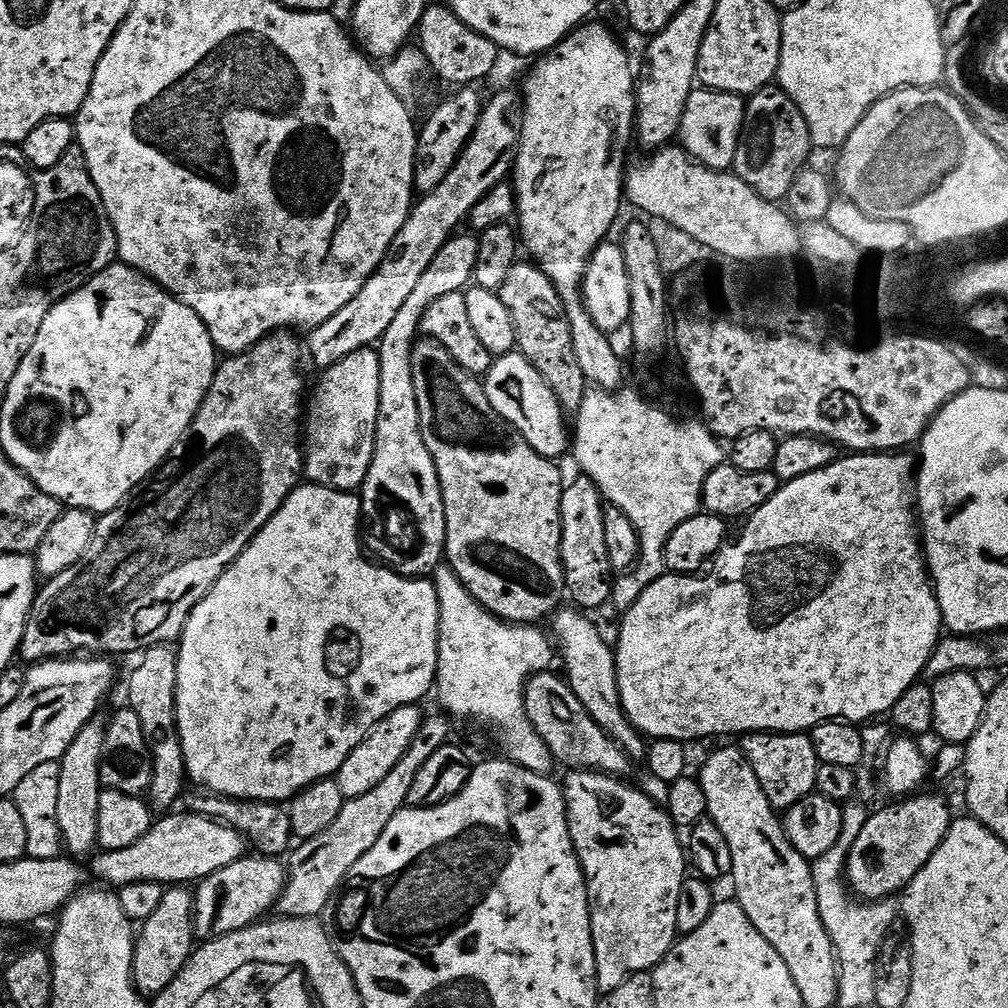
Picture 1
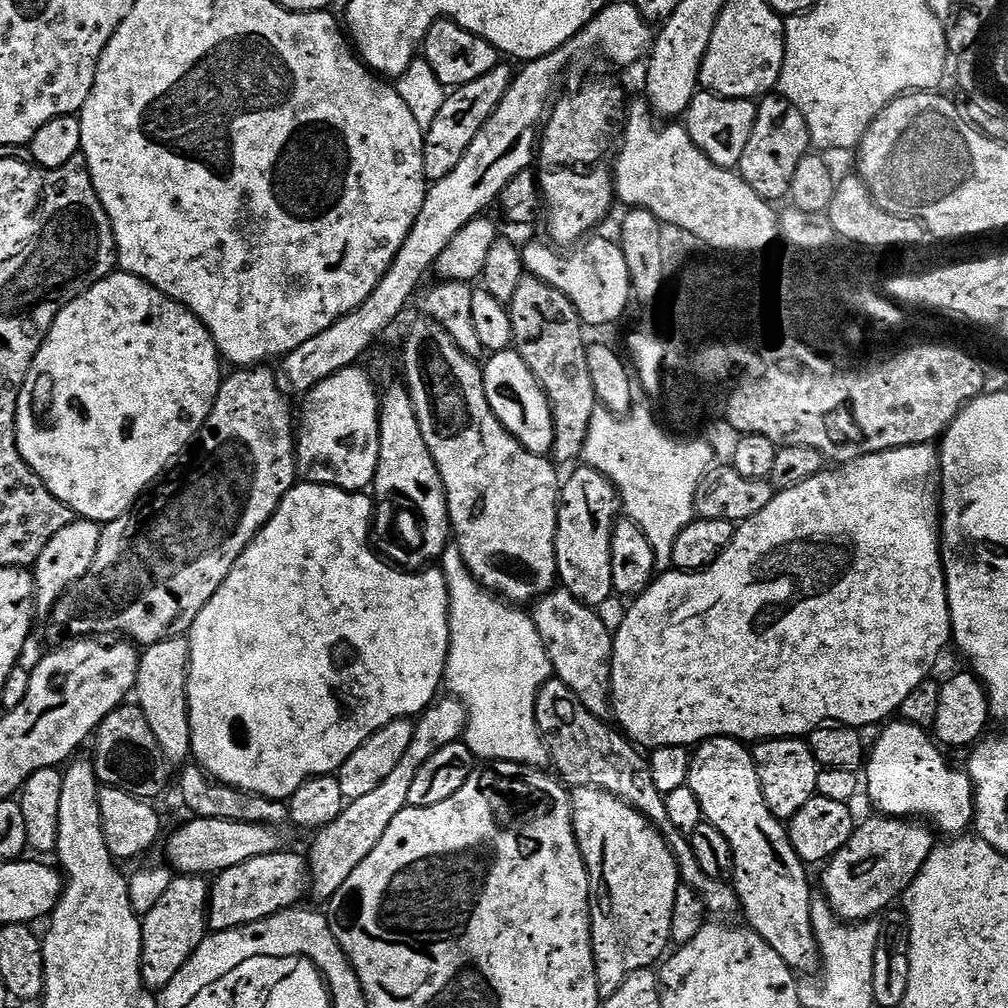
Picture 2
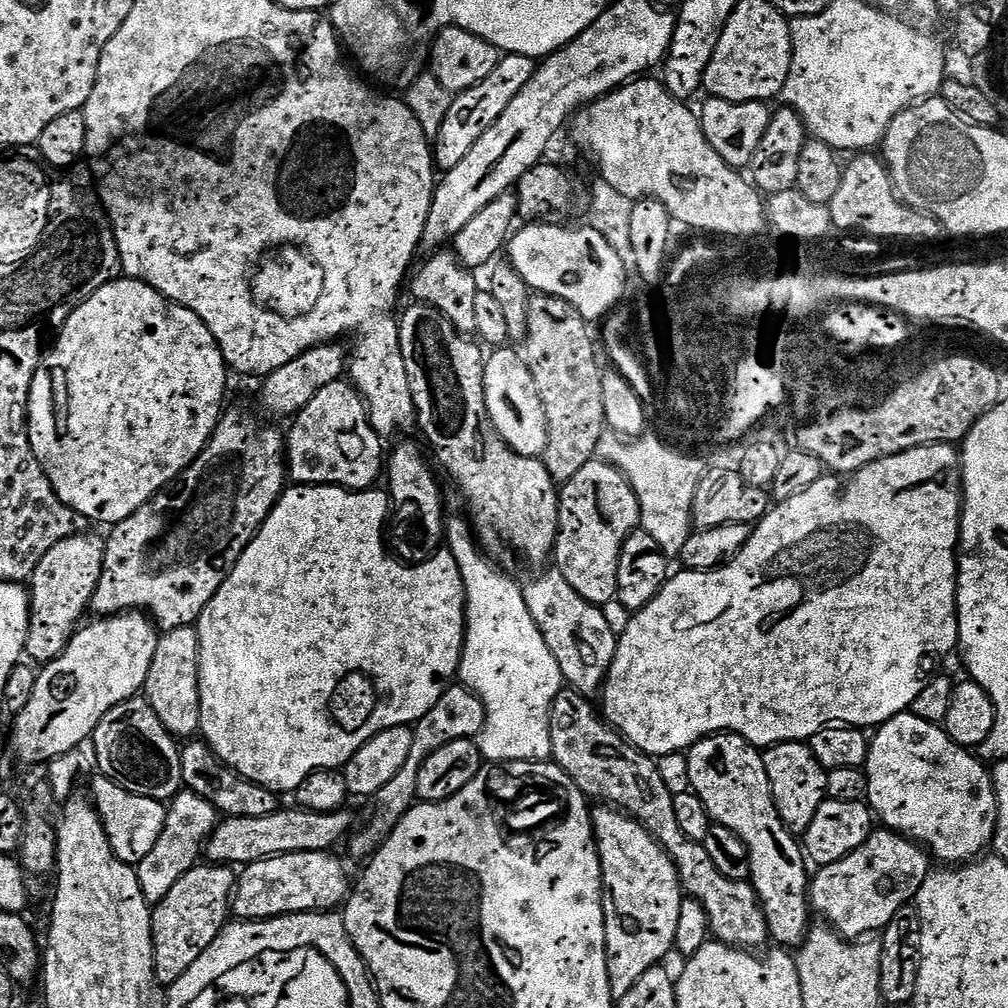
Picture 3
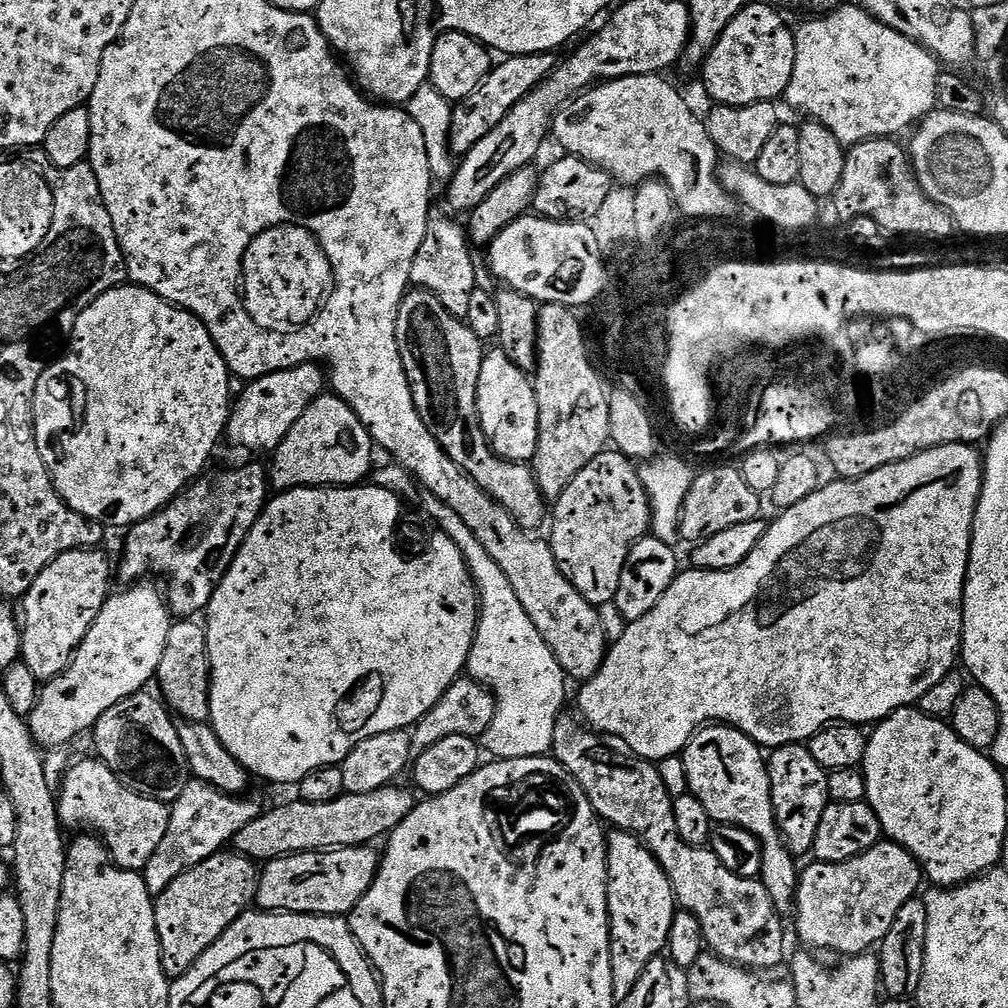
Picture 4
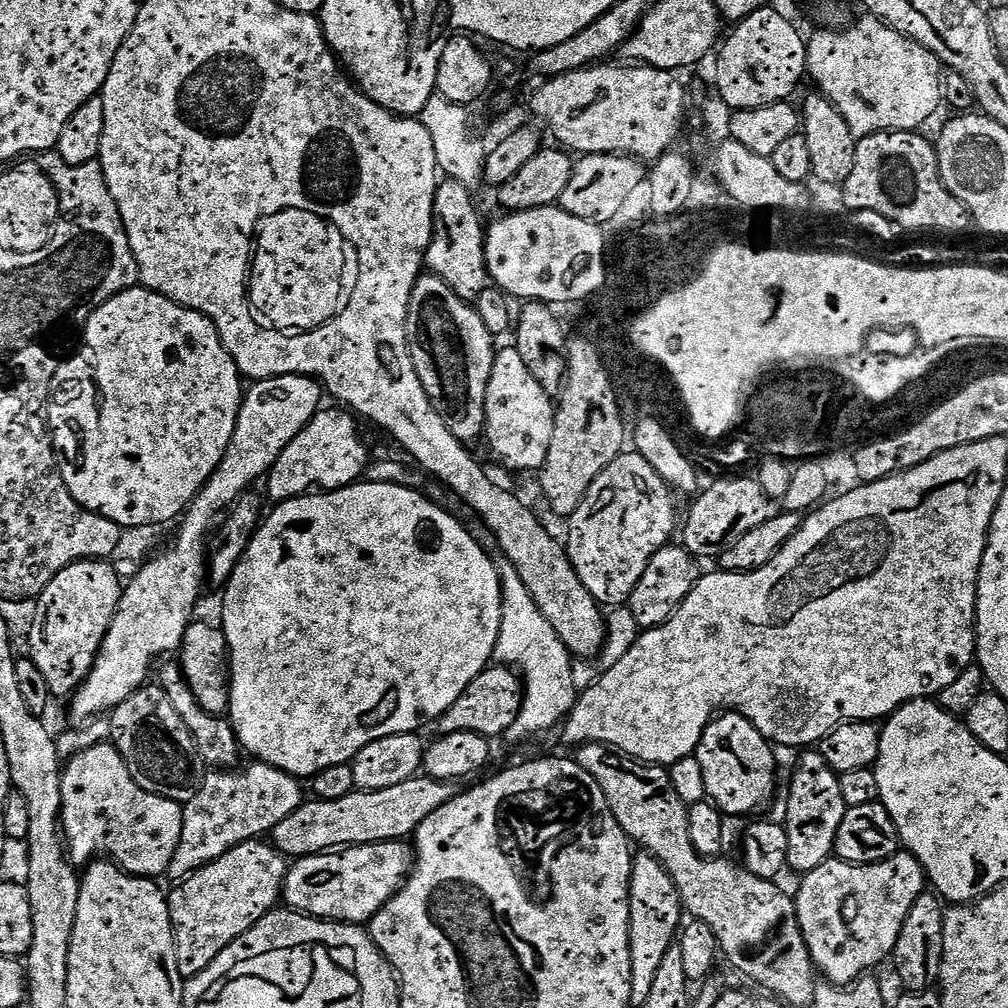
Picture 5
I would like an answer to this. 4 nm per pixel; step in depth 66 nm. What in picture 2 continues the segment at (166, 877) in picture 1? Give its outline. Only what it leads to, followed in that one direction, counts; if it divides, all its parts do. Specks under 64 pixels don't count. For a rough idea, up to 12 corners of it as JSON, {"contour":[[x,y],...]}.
{"contour":[[192,818],[168,840],[185,876],[285,847],[279,827]]}

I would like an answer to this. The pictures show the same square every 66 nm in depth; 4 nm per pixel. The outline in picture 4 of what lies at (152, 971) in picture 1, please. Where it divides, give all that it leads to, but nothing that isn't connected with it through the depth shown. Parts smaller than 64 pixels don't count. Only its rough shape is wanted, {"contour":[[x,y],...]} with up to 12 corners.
{"contour":[[221,850],[155,897],[164,973],[245,915],[258,868]]}

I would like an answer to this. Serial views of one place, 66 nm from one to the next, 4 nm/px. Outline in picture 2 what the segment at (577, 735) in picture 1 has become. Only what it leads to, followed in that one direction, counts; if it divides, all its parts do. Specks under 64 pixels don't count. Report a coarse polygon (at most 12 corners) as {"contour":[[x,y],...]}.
{"contour":[[555,678],[538,730],[565,785],[601,788],[667,834],[709,913],[741,911],[673,830],[649,757]]}

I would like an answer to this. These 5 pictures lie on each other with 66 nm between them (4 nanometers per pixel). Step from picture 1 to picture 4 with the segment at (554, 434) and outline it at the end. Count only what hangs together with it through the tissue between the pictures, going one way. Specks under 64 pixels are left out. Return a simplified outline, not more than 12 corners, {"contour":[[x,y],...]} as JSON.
{"contour":[[485,351],[476,405],[497,456],[528,462],[540,437],[536,385]]}

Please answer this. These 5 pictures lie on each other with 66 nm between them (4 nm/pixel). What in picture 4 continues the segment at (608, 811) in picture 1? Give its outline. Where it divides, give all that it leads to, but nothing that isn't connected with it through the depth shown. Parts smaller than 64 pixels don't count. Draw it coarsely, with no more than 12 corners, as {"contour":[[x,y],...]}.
{"contour":[[606,840],[612,983],[625,1000],[678,911],[655,854]]}

